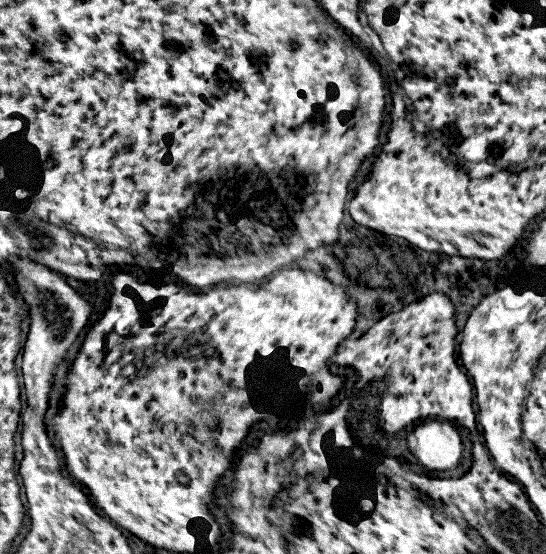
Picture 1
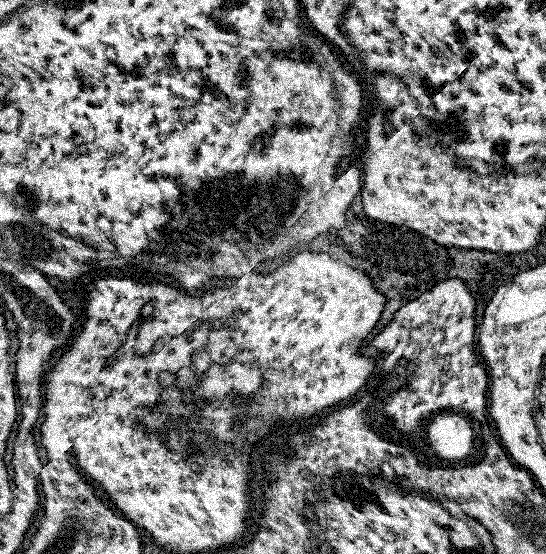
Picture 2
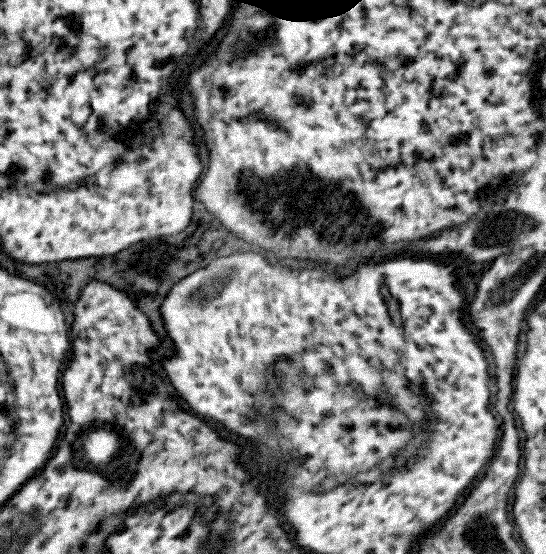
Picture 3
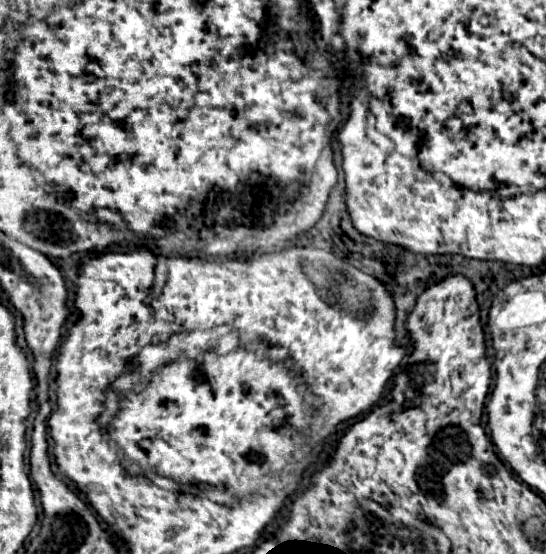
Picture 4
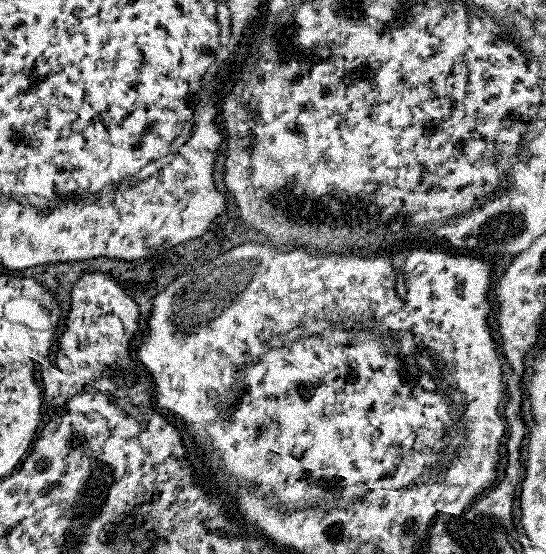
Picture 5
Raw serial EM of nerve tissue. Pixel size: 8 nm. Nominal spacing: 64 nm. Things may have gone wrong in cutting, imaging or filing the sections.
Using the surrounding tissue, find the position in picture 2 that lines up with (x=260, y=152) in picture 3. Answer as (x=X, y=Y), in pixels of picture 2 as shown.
(x=275, y=161)

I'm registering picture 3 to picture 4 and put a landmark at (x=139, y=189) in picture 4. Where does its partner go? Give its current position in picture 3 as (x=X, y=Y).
(x=406, y=189)

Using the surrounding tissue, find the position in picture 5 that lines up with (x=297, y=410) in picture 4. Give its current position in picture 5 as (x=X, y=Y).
(x=258, y=414)

